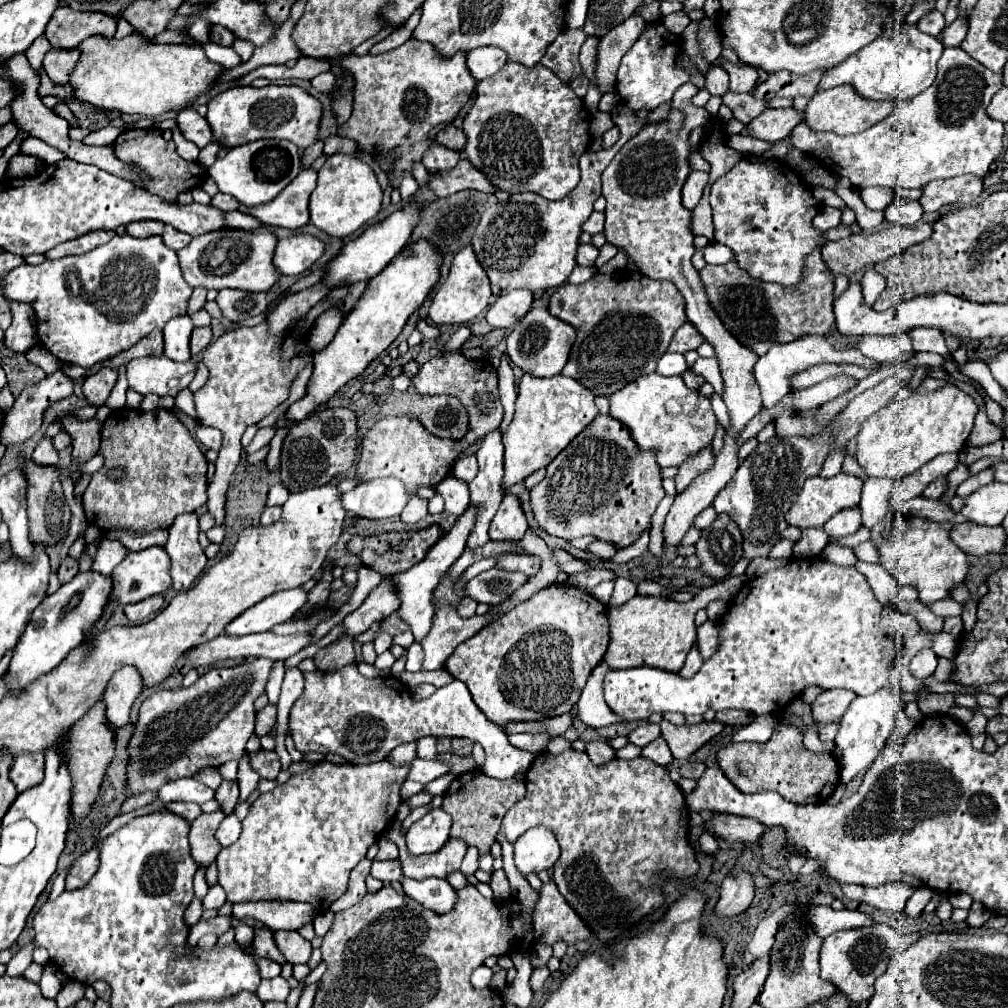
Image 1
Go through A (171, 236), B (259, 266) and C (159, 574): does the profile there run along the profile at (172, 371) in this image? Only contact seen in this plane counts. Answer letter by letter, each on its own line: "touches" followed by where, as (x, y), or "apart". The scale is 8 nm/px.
A: apart
B: apart
C: apart

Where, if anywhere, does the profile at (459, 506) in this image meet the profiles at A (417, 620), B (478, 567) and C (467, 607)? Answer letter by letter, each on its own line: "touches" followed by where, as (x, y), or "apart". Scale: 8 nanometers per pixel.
A: touches (463, 511)
B: apart
C: apart

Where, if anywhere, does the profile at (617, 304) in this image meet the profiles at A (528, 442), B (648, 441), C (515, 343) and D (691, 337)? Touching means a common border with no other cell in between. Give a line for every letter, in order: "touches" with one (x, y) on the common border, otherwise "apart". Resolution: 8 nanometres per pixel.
A: touches (579, 383)
B: touches (630, 381)
C: touches (575, 333)
D: touches (674, 333)

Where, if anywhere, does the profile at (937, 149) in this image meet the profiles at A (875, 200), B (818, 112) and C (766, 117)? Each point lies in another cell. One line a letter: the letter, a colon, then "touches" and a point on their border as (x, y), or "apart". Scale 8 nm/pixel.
A: touches (877, 185)
B: touches (852, 133)
C: touches (795, 126)

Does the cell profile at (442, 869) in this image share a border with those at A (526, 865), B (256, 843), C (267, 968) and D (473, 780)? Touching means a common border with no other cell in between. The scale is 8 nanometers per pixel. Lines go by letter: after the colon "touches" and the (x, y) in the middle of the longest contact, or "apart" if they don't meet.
A: apart
B: touches (389, 826)
C: apart
D: touches (460, 839)

